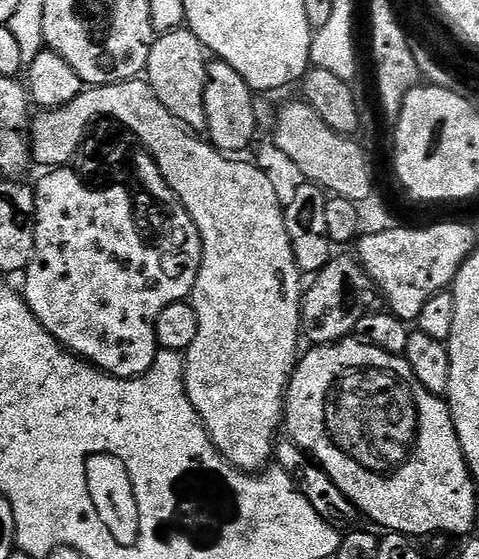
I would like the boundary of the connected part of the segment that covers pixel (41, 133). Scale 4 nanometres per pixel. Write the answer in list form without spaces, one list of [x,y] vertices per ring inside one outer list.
[[[140,77],[114,85],[88,87],[68,105],[52,111],[41,110],[39,114],[30,123],[30,159],[35,166],[36,163],[40,169],[69,166],[75,160],[78,145],[84,142],[89,126],[105,117],[115,119],[125,132],[136,134],[137,141],[144,146],[141,148],[158,165],[179,206],[194,221],[202,241],[202,261],[190,296],[198,317],[198,334],[194,336],[194,345],[190,345],[184,355],[186,393],[224,460],[240,471],[259,473],[265,470],[274,455],[276,430],[282,427],[284,396],[298,362],[296,346],[302,343],[302,272],[284,228],[282,199],[276,196],[271,177],[263,175],[252,163],[239,163],[236,160],[239,158],[217,151],[211,142],[189,131],[166,105],[162,105],[162,101],[158,101],[152,88]]]

